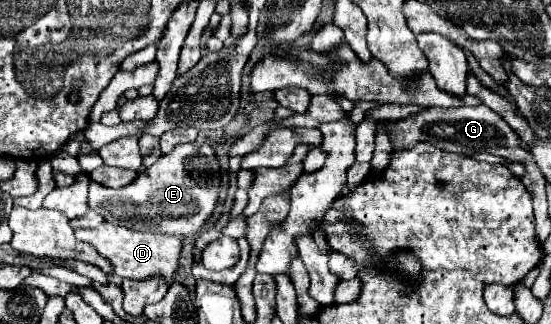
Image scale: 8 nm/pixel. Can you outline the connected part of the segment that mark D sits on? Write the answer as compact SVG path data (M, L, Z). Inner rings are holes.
M103 221L95 229L75 229L75 237L79 241L91 243L99 255L111 261L115 275L125 279L147 279L151 275L165 275L167 283L171 283L171 275L179 267L179 253L181 253L181 239L173 235L157 235L157 233L141 233L133 231L115 223Z

